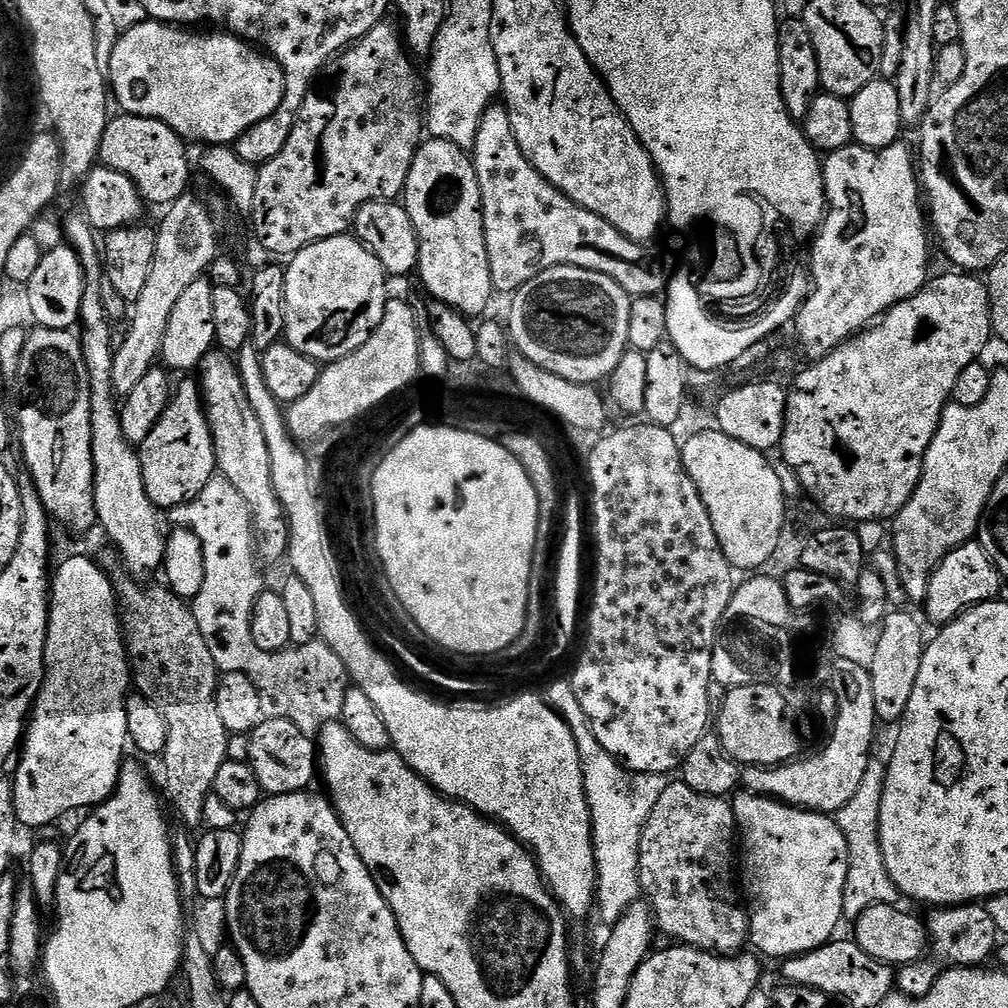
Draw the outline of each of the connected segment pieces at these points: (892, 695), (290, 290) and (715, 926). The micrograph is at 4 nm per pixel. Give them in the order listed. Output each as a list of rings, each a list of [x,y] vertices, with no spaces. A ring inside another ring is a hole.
[[[892,610],[880,624],[881,638],[875,653],[874,666],[868,673],[874,686],[874,706],[876,719],[881,725],[899,725],[906,710],[910,706],[910,698],[914,694],[914,682],[918,682],[918,670],[922,666],[924,649],[926,647],[925,625],[921,617],[909,610]],[[920,620],[921,624],[920,625]]]
[[[355,235],[331,236],[297,252],[286,264],[286,330],[284,340],[294,350],[317,362],[331,362],[356,352],[378,330],[390,299],[390,277],[371,248]]]
[[[670,782],[666,786],[666,790],[662,790],[662,798],[658,798],[658,802],[654,802],[654,810],[650,810],[650,818],[642,830],[642,842],[640,843],[640,891],[648,907],[652,910],[655,927],[659,929],[659,931],[661,928],[661,930],[672,939],[669,941],[675,942],[680,946],[701,948],[704,952],[715,952],[717,956],[731,956],[739,953],[741,949],[743,949],[740,947],[742,947],[743,944],[747,945],[749,943],[748,918],[750,912],[742,903],[742,896],[738,891],[737,869],[736,872],[732,869],[732,859],[734,859],[735,856],[737,859],[738,829],[736,827],[736,819],[732,813],[731,803],[723,796],[698,794],[694,790],[690,790],[690,786],[686,786],[682,782]]]

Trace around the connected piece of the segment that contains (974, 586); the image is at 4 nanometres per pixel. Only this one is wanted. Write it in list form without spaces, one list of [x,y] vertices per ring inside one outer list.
[[[969,542],[950,550],[946,558],[932,572],[932,585],[928,588],[928,598],[923,605],[923,615],[928,615],[929,625],[943,626],[957,620],[964,612],[988,600],[995,600],[1001,595],[1002,577],[996,565],[986,554],[979,542]]]

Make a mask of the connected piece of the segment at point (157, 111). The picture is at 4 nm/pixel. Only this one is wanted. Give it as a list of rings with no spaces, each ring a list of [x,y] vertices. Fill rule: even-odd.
[[[159,22],[133,24],[131,28],[123,33],[122,38],[114,46],[110,72],[107,79],[110,81],[110,92],[114,97],[115,103],[117,100],[124,107],[121,109],[127,115],[145,116],[151,120],[160,120],[166,126],[174,129],[185,142],[197,140],[200,146],[235,145],[236,139],[246,130],[250,130],[250,126],[254,126],[258,122],[270,118],[274,114],[274,110],[278,110],[278,106],[284,97],[284,71],[280,69],[279,62],[265,54],[259,47],[253,46],[247,40],[241,40],[240,37],[233,36],[223,30],[189,30],[184,26],[173,26]]]

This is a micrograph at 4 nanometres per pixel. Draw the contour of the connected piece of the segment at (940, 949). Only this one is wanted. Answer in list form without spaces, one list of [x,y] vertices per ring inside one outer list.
[[[983,903],[957,904],[954,908],[938,908],[929,913],[929,916],[926,916],[926,927],[930,941],[930,958],[905,964],[896,972],[895,987],[899,995],[908,996],[912,1000],[930,994],[941,972],[949,968],[975,968],[987,965],[987,960],[991,956],[993,959],[998,948],[998,933],[994,926],[994,918],[990,918],[988,909]]]

